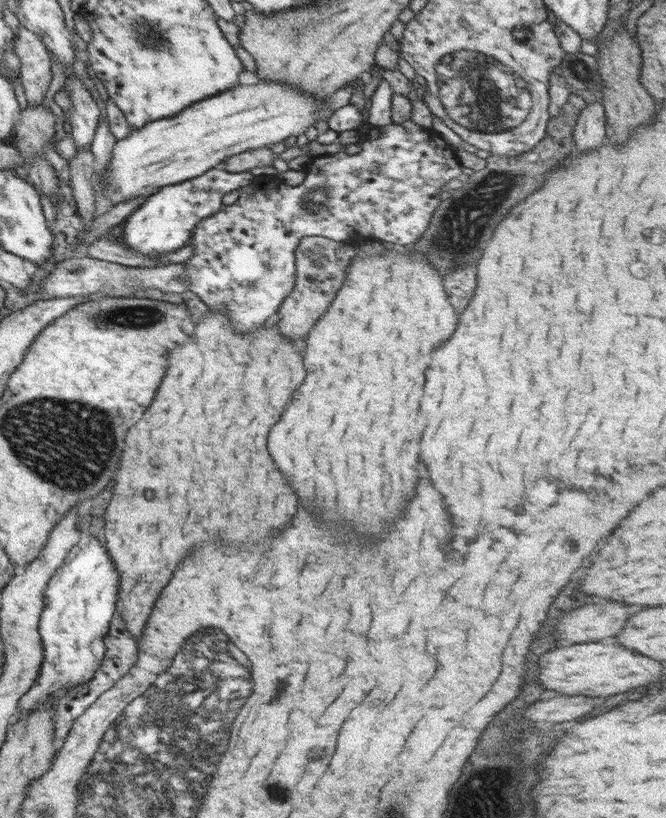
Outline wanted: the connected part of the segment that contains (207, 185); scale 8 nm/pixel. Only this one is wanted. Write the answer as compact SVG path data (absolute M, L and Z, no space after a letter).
M214 167L191 180L163 186L154 194L147 195L141 206L126 219L124 245L148 258L160 258L180 250L190 240L192 229L223 205L225 194L248 186L254 177L250 171L232 173Z

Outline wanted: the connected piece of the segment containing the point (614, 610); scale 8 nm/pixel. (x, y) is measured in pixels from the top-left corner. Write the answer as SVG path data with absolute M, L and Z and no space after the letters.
M618 602L588 604L588 606L582 606L582 608L576 608L576 610L568 610L568 612L560 614L560 616L554 620L554 624L552 624L552 628L554 628L552 634L558 636L560 640L570 640L570 642L574 642L574 644L580 644L580 642L594 642L594 640L600 640L600 638L608 638L608 636L618 634L618 632L622 630L624 622L628 620L628 616L636 614L638 610L642 610L642 608L638 608L638 606L624 606L624 604L618 604Z

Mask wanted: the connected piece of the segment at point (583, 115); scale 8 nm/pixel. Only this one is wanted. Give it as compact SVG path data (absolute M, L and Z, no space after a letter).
M588 103L581 110L573 128L573 140L577 152L594 150L606 136L605 109L603 103Z

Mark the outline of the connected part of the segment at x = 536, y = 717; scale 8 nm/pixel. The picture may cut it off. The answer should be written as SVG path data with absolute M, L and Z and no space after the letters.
M558 696L552 700L534 702L522 714L530 722L550 720L550 722L566 722L576 720L580 716L590 714L594 708L602 704L602 698L584 698L584 696Z

